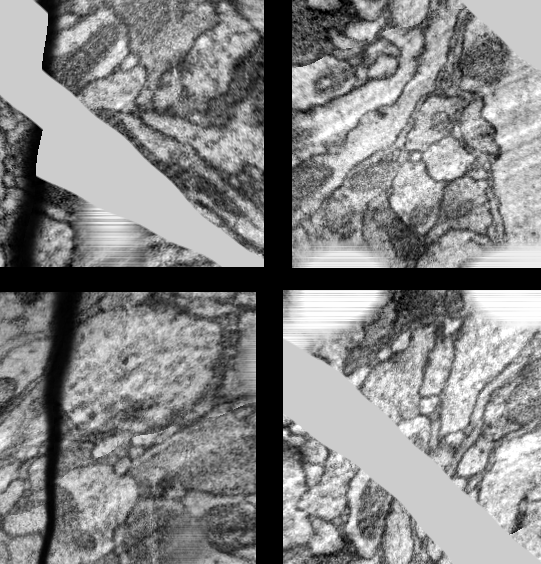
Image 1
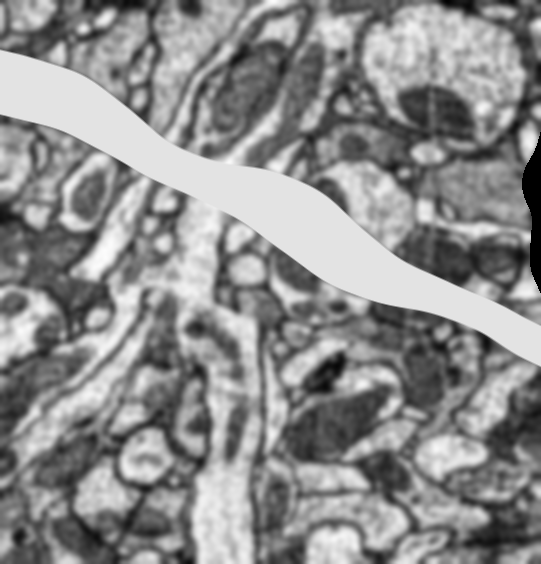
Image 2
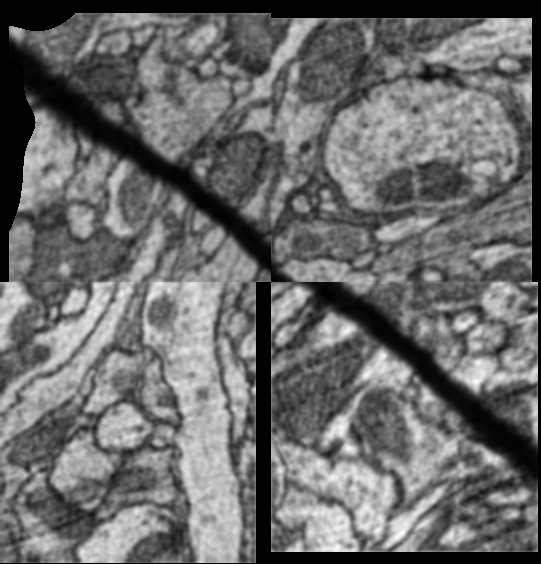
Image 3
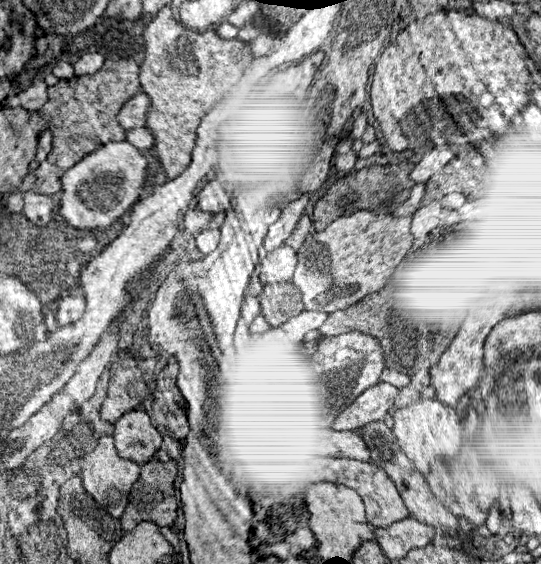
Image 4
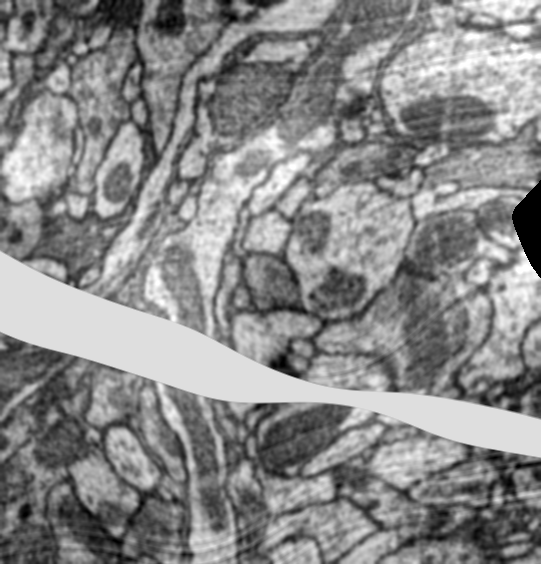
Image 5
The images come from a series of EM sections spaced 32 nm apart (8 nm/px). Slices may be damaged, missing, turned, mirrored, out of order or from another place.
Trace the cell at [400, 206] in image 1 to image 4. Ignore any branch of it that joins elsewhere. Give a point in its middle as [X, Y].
[105, 475]

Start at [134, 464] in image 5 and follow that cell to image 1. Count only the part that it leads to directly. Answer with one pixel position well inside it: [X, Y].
[446, 160]

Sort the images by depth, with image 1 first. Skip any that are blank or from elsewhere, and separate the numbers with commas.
1, 3, 2, 4, 5

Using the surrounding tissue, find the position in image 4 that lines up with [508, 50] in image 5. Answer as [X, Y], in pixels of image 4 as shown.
[481, 31]

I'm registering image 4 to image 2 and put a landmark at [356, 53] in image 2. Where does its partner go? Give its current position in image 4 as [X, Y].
[366, 87]

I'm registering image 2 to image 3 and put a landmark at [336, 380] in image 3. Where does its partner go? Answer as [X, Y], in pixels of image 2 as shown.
[358, 417]

